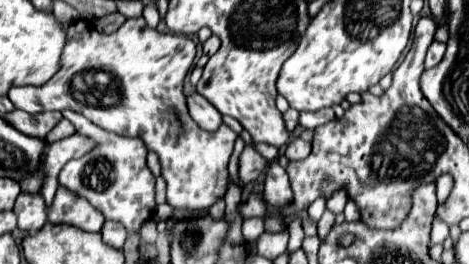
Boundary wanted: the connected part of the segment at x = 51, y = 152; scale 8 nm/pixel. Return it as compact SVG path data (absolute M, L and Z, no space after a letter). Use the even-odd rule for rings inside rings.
M73 134L73 136L61 138L61 140L55 140L49 144L47 158L45 158L47 178L43 180L43 186L41 186L41 196L45 198L46 206L51 206L53 198L55 198L53 188L57 188L57 174L61 172L61 168L69 160L81 158L87 150L91 150L91 142L87 142L87 138L83 138L81 134Z

